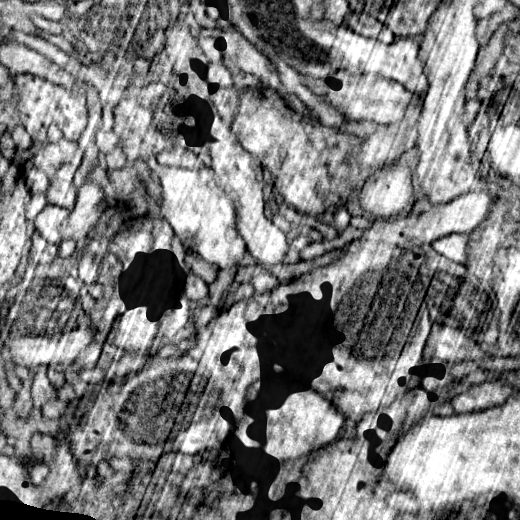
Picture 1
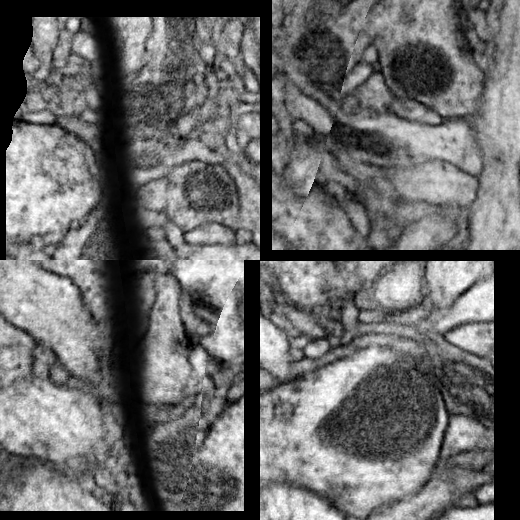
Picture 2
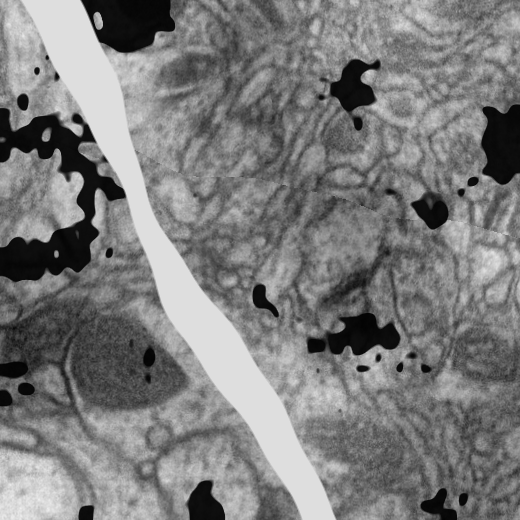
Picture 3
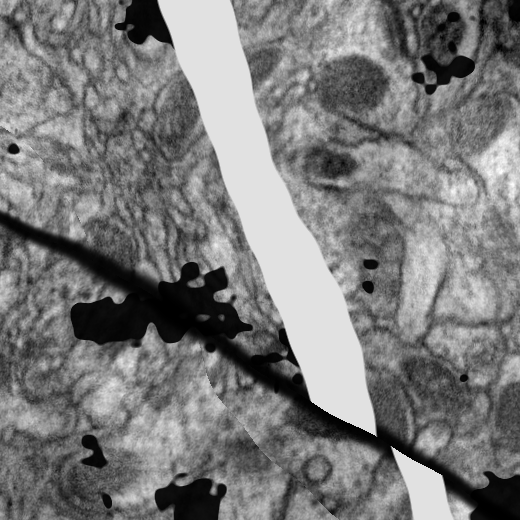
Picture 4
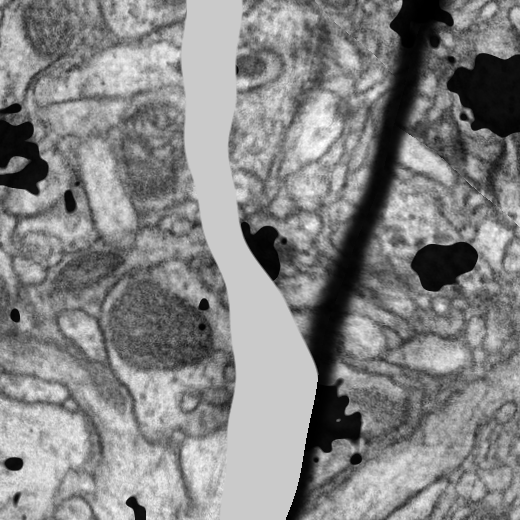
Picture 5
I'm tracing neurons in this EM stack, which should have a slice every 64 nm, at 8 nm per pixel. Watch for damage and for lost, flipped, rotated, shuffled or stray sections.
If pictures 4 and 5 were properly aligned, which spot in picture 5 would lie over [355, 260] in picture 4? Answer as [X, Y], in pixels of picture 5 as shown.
[181, 162]

